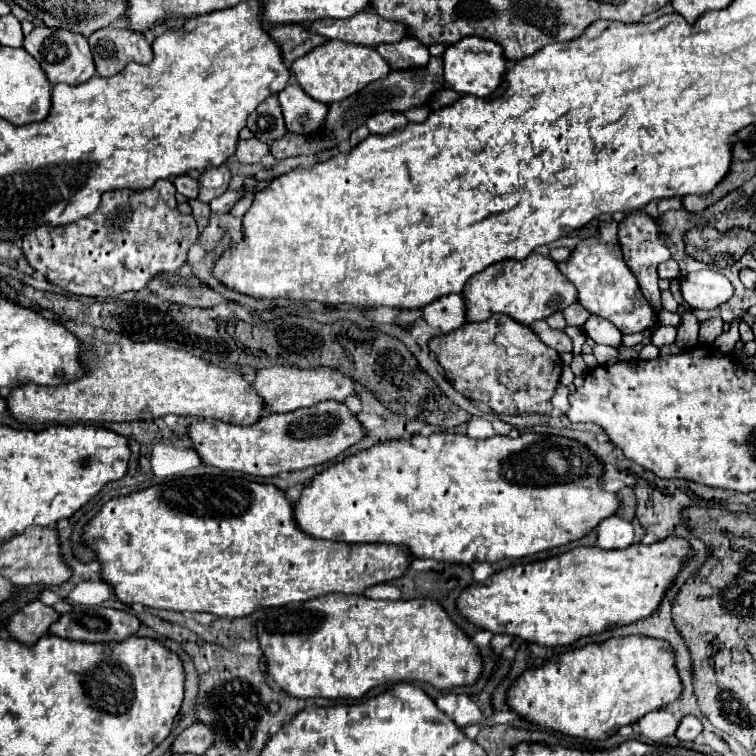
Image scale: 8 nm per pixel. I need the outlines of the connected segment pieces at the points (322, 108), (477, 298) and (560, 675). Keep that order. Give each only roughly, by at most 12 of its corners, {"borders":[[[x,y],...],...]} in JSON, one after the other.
{"borders":[[[295,82],[279,92],[287,132],[323,134],[327,104]],[[533,252],[463,288],[467,320],[529,326],[577,302],[557,262]],[[587,644],[527,670],[509,706],[587,740],[679,700],[675,650]]]}

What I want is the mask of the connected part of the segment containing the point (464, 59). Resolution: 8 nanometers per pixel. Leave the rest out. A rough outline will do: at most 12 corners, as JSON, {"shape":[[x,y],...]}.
{"shape":[[479,36],[447,46],[445,88],[487,98],[503,82],[503,48]]}

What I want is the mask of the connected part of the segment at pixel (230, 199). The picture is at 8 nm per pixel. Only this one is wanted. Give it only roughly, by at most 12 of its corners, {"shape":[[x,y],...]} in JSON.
{"shape":[[225,192],[209,202],[211,212],[227,214],[241,192]]}

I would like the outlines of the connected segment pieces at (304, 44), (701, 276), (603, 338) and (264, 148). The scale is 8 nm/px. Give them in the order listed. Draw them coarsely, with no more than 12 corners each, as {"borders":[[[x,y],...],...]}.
{"borders":[[[303,24],[271,26],[269,34],[281,44],[283,60],[293,64],[325,36]],[[717,270],[683,278],[683,302],[693,310],[717,308],[733,286]],[[589,316],[583,332],[597,344],[619,346],[621,332],[601,316]],[[257,138],[241,140],[235,158],[257,164],[269,154],[269,144]]]}

